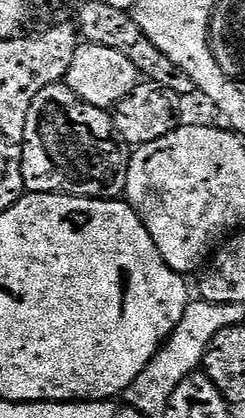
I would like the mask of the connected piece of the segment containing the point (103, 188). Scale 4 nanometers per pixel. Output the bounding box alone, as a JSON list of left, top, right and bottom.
[22,83,130,199]

